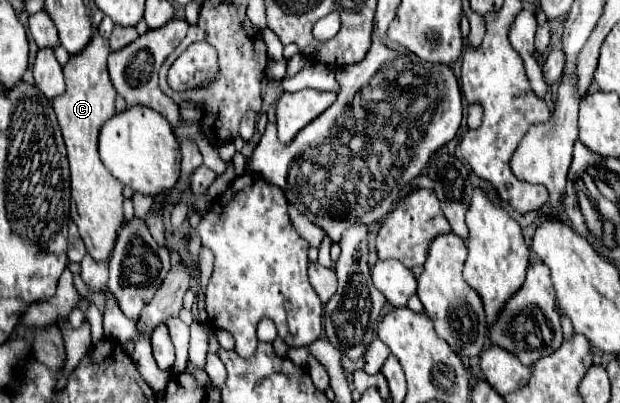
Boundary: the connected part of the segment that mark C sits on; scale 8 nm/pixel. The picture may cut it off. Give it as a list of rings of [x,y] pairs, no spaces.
[[[96,30],[86,44],[84,50],[72,54],[64,66],[66,90],[58,98],[52,100],[54,112],[62,126],[68,160],[70,160],[70,184],[72,184],[72,200],[76,202],[78,216],[74,222],[78,224],[80,236],[94,260],[108,260],[118,236],[118,228],[124,222],[122,216],[122,184],[108,174],[106,166],[102,166],[98,158],[98,130],[100,126],[114,116],[114,100],[116,90],[108,78],[106,58],[110,54],[110,44]]]

